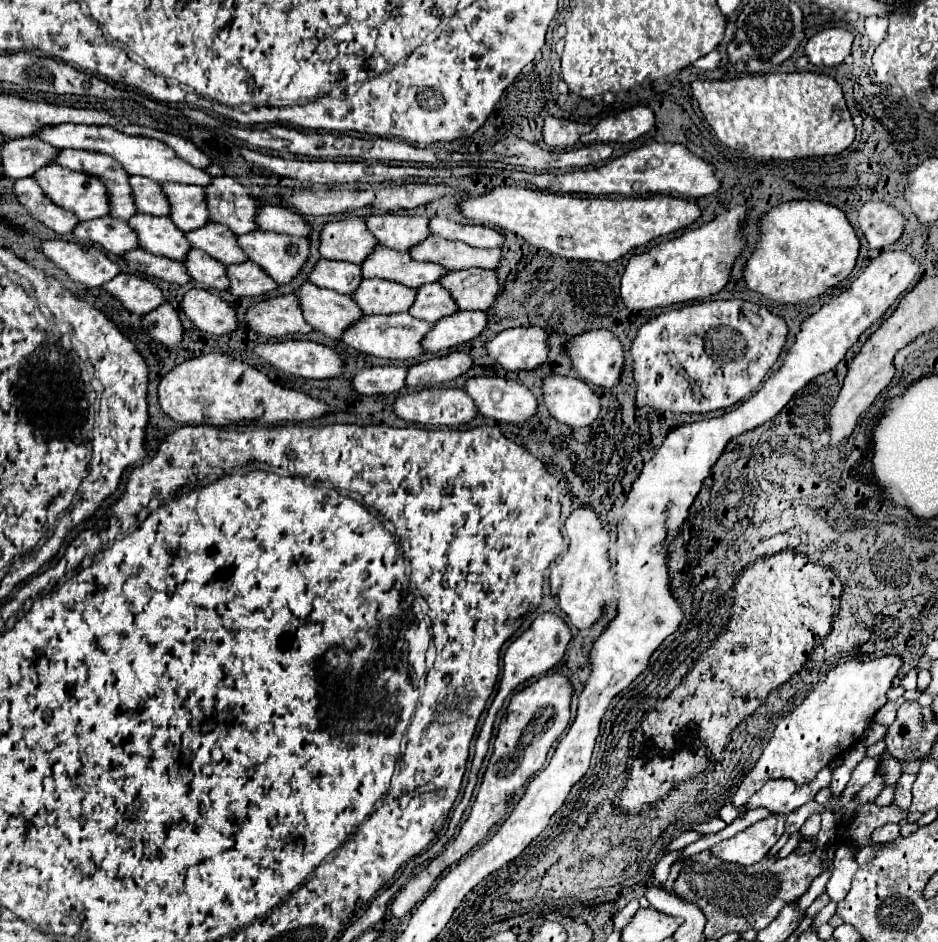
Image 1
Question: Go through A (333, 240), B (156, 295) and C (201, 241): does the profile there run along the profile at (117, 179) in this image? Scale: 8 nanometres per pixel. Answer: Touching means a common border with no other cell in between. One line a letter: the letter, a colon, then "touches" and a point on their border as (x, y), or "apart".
A: apart
B: apart
C: apart

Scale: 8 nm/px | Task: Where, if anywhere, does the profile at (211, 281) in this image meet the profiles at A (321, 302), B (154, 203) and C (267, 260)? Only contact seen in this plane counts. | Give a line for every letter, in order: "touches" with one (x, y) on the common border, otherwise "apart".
A: apart
B: apart
C: apart

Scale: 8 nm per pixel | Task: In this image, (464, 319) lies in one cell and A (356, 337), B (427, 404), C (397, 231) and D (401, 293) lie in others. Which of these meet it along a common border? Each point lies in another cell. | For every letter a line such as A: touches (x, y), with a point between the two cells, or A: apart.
A: touches (425, 336)
B: apart
C: apart
D: apart

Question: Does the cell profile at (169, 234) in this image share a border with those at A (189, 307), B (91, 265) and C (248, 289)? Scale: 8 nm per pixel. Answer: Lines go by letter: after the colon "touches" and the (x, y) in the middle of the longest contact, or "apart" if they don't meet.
A: apart
B: apart
C: apart

